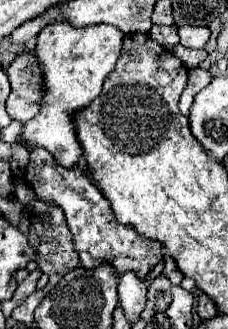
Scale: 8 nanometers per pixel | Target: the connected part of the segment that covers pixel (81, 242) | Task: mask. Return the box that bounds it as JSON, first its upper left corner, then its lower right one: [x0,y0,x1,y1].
[26,148,162,280]

